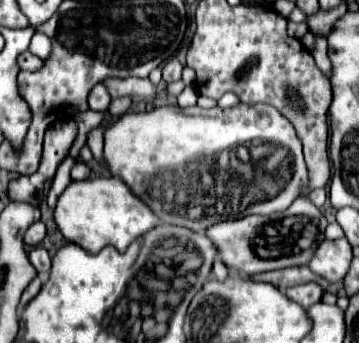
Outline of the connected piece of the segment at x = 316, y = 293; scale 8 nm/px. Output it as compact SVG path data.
M300 284L300 286L290 286L286 288L286 296L294 302L300 302L300 306L310 308L312 304L320 302L322 298L322 288L318 284Z

